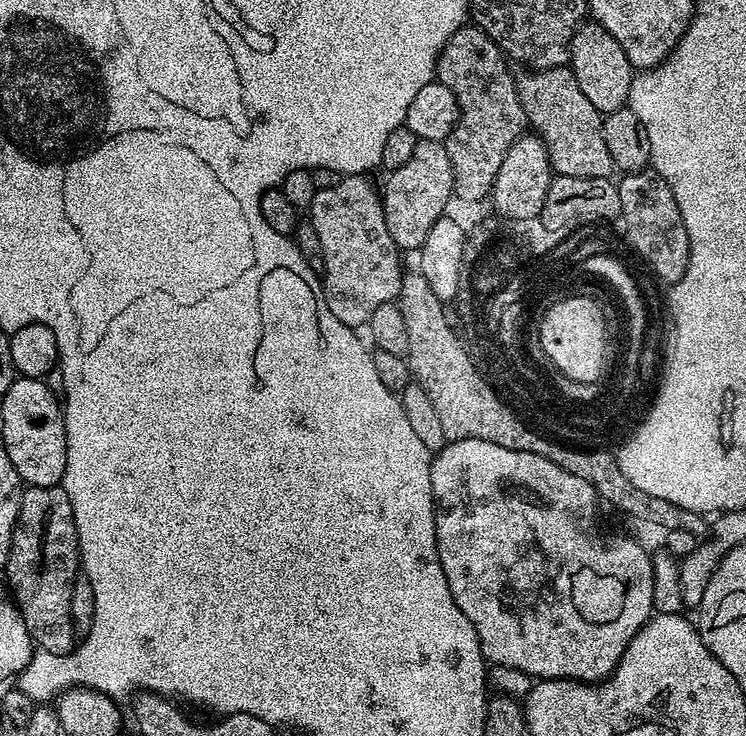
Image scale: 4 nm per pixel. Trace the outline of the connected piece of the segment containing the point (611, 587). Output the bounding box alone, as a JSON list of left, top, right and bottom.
[430,440,652,682]

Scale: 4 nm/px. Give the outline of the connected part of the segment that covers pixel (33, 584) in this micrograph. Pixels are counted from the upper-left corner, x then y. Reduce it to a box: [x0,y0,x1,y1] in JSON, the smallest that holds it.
[7,486,80,657]

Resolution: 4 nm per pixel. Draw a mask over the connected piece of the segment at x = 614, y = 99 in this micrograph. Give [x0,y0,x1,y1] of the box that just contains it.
[570,22,634,114]

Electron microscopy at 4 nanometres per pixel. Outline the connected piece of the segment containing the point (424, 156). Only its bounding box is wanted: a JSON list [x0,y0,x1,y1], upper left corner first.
[382,139,453,253]

